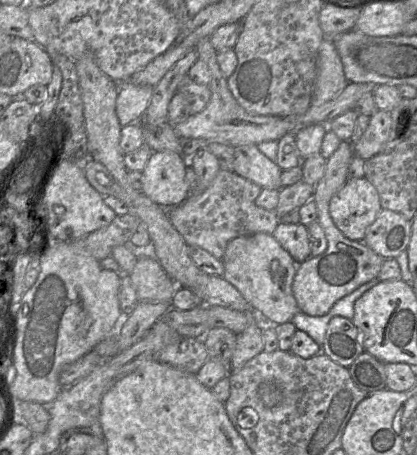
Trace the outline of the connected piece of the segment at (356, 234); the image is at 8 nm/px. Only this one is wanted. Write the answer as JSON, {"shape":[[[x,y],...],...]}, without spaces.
{"shape":[[[366,178],[348,179],[340,190],[331,198],[329,210],[337,228],[353,241],[363,241],[367,229],[381,212],[381,202],[377,189]]]}

